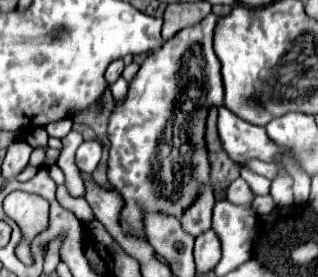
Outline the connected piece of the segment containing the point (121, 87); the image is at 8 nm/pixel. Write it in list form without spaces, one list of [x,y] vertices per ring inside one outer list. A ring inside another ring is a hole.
[[[121,76],[121,78],[111,86],[111,92],[113,92],[113,100],[115,100],[115,104],[121,104],[121,102],[125,100],[127,90],[129,90],[129,84],[127,84],[125,78]]]

